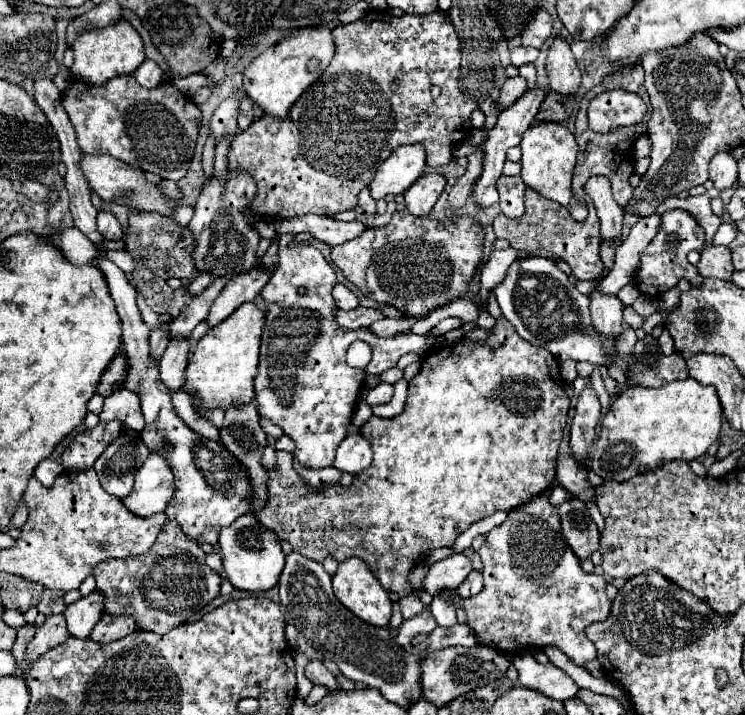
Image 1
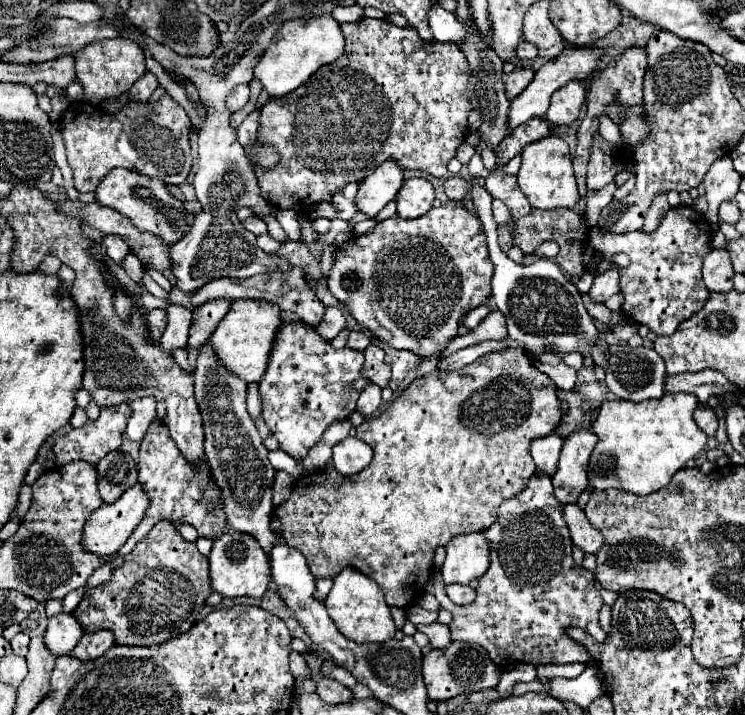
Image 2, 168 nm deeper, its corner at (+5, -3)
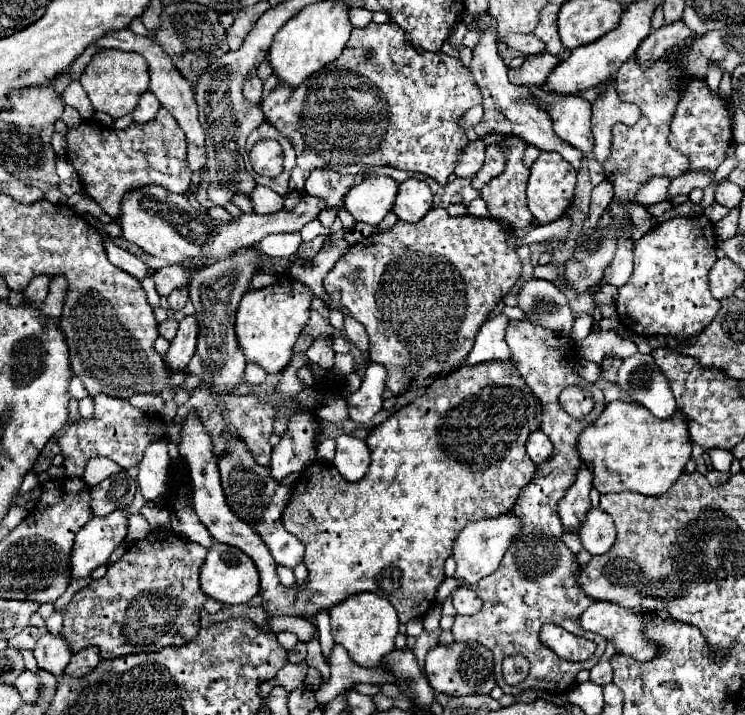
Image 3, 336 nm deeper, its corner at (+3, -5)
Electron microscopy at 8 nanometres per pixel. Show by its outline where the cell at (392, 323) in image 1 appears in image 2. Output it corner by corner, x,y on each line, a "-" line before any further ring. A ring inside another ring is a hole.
350,332
346,346
352,350
366,350
370,346
370,338
364,332

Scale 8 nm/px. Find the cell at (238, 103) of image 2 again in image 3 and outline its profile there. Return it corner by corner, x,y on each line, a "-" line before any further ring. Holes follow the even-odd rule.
254,76
252,80
246,80
244,84
244,90
242,90
244,98
252,104
260,104
262,102
262,82

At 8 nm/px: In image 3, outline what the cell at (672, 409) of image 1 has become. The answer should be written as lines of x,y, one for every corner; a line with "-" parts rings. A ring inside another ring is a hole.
616,400
580,434
578,452
582,462
594,464
592,484
600,494
632,490
646,496
658,496
678,480
692,456
688,418
676,410
672,420
656,420
656,416
640,404

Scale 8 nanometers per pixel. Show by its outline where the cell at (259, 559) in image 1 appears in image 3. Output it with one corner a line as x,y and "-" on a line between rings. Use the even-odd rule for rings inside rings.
214,542
200,568
200,584
206,596
222,604
246,604
260,592
260,574
256,572
256,566
252,564
250,556
228,544

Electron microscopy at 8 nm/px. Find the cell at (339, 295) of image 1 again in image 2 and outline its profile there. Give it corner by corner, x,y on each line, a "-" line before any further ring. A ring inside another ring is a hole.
326,308
320,324
314,326
314,330
318,332
318,336
322,340
326,340
326,342
330,342
336,334
340,334
342,328
346,328
346,318
340,312
340,308

